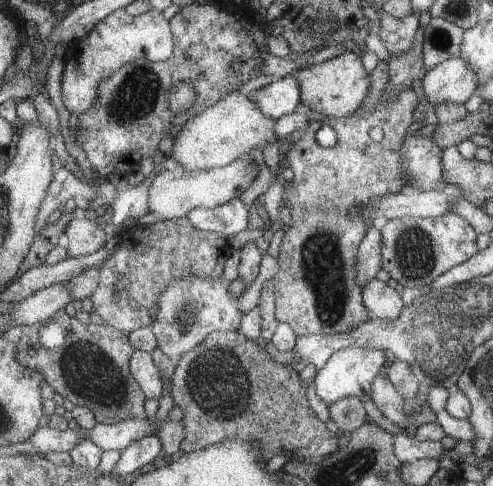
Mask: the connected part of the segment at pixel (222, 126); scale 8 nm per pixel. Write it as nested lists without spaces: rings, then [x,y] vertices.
[[[235,91],[196,117],[189,119],[175,136],[171,147],[171,158],[187,171],[211,170],[229,166],[229,163],[242,159],[252,149],[264,149],[275,141],[275,121],[253,103],[252,97]]]

